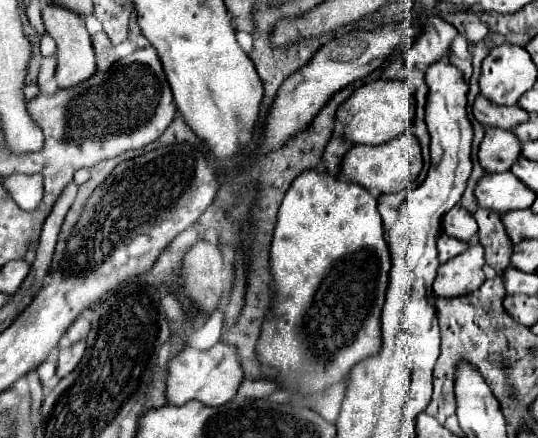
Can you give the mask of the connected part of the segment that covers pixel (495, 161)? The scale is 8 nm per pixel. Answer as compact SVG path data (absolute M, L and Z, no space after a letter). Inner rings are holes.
M488 127L478 151L478 159L488 173L502 173L510 171L514 161L520 157L520 151L522 143L520 139L514 139L512 131Z

